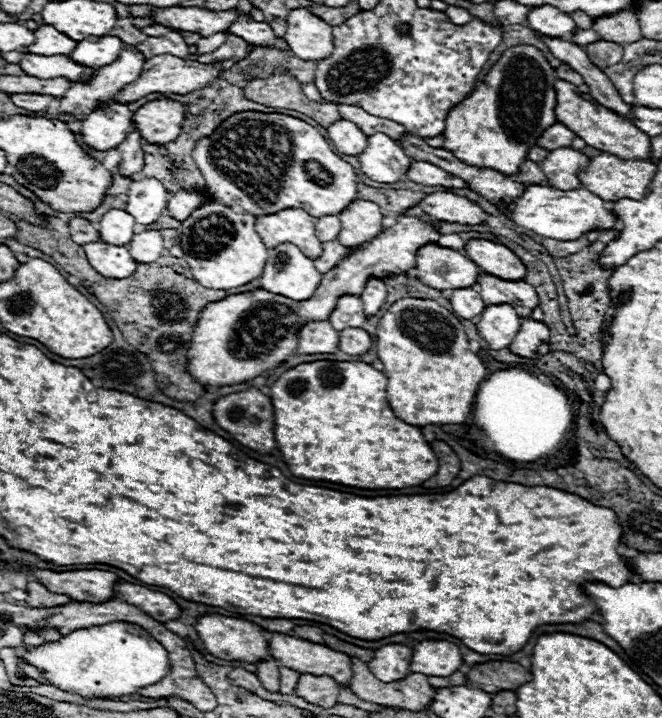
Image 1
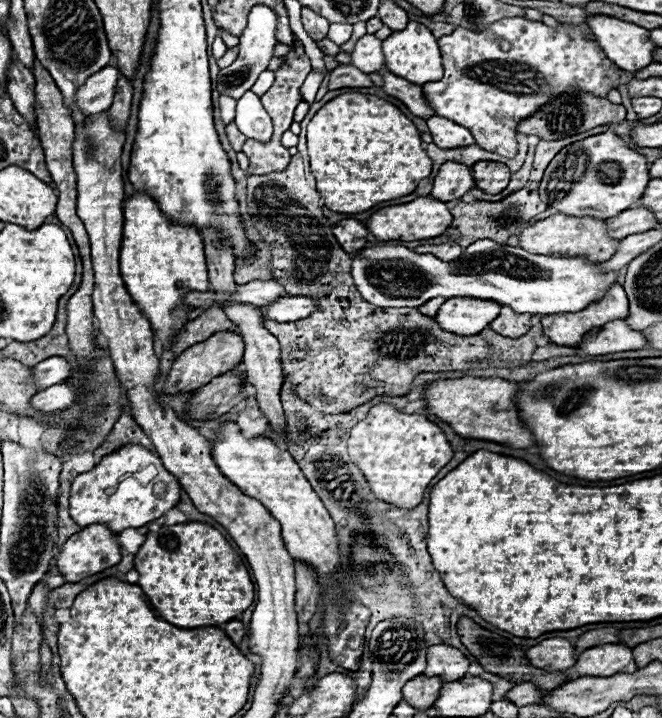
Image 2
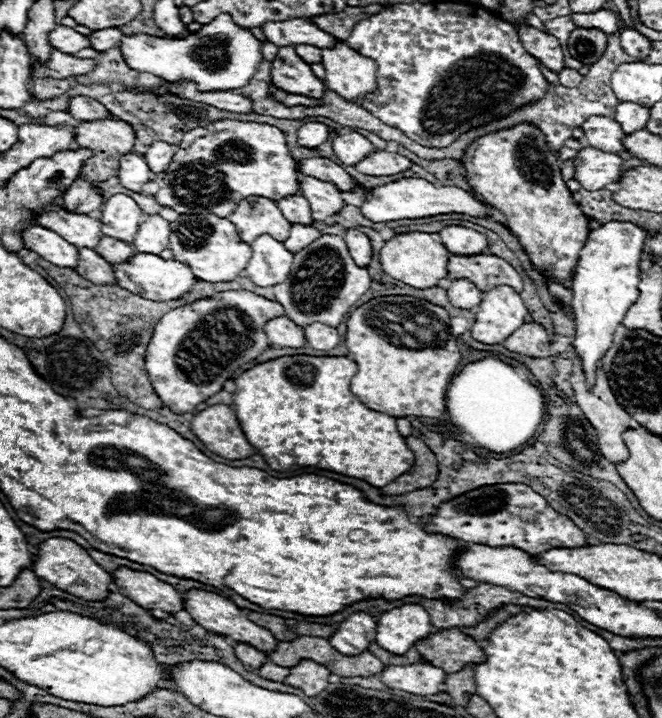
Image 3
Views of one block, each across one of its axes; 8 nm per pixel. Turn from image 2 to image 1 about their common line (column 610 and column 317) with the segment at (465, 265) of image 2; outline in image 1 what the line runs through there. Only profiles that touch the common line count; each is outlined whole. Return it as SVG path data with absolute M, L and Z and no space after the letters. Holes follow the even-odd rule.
M292 244L272 248L266 258L266 268L260 276L264 290L282 294L292 300L308 300L320 284L322 274L316 272L312 260Z

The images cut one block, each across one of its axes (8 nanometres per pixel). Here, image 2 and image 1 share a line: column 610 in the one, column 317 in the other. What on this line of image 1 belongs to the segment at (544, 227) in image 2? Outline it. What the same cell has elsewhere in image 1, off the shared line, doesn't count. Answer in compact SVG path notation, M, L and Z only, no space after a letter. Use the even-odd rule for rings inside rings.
M286 208L282 212L258 216L254 228L262 236L266 248L274 248L278 244L294 244L302 248L302 252L306 252L310 258L318 258L322 252L322 242L316 238L312 216L300 208Z

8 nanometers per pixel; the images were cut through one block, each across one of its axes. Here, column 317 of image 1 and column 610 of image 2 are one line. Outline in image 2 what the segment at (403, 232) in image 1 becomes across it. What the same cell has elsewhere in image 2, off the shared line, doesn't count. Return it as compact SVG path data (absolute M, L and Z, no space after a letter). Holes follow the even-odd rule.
M620 284L604 296L604 300L598 300L596 304L590 304L588 308L580 312L564 312L560 316L542 316L542 328L544 334L550 338L550 342L558 346L578 346L582 338L594 330L604 326L612 320L624 320L628 318L628 298Z

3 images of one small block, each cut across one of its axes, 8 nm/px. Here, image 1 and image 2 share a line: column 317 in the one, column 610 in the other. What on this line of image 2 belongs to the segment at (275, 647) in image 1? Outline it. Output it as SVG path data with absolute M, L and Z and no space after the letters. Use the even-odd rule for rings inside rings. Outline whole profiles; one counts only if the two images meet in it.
M602 644L588 648L578 656L574 672L578 676L612 676L618 672L632 674L638 666L632 658L632 648L622 644Z

